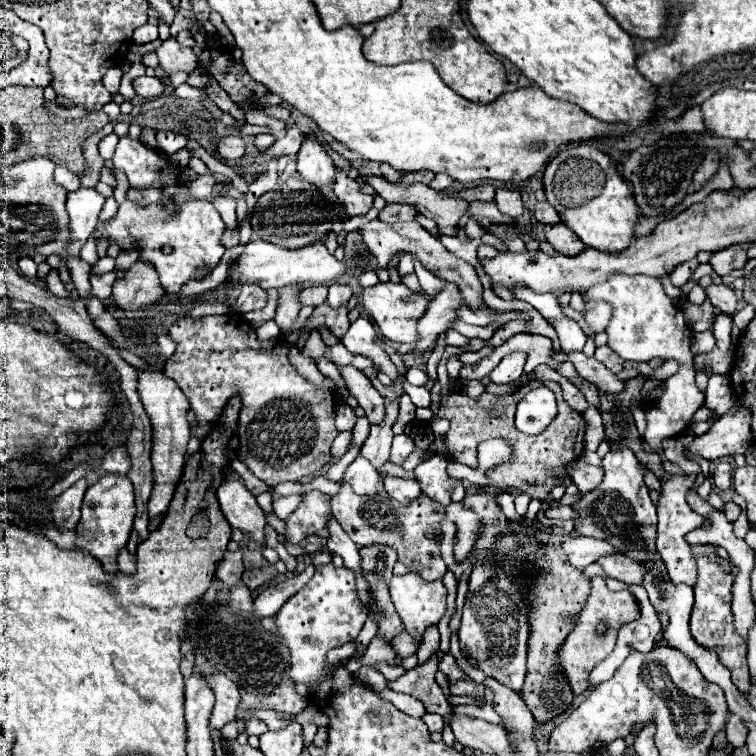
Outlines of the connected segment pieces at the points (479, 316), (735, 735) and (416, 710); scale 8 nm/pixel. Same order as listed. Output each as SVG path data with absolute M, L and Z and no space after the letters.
M487 306L481 308L479 312L469 312L469 310L461 308L461 310L459 310L459 318L461 318L463 322L467 322L467 324L475 324L475 326L487 326L487 324L491 322L491 314L489 314Z
M731 716L729 722L727 722L727 742L733 746L733 748L741 748L745 746L745 740L747 740L747 722L741 718L741 716Z
M389 688L379 690L377 694L379 694L379 696L383 696L383 700L391 700L395 708L399 708L401 712L405 712L405 714L409 714L409 716L423 718L423 714L425 714L425 706L423 706L423 702L421 702L421 700L417 700L415 696L397 694L397 692L389 690Z

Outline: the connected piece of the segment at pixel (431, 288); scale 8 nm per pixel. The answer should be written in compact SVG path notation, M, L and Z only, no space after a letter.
M415 262L415 274L417 274L417 278L419 278L419 284L431 294L431 296L435 296L437 292L441 292L441 288L443 288L443 280L441 278L437 278L435 274L431 274L431 272L427 272L419 262Z

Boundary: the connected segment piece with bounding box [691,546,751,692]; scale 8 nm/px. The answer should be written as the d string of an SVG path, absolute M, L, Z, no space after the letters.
M691 546L693 556L697 556L699 566L699 580L695 586L695 604L691 612L691 636L697 644L701 644L707 650L715 650L719 656L719 662L729 668L733 684L747 692L751 688L749 668L747 668L747 640L735 632L733 626L733 614L731 614L731 586L733 586L733 574L725 572L719 566L719 554L713 546Z

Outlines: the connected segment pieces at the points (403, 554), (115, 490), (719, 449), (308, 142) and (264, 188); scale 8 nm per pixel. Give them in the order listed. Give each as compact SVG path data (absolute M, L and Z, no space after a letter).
M341 482L341 492L331 498L331 514L359 548L375 544L389 546L397 552L401 564L405 564L411 572L419 574L427 582L435 582L445 576L447 566L439 554L439 542L425 536L425 530L441 528L439 522L445 516L445 506L429 500L425 494L405 506L385 494L357 496L353 490L349 490L349 484Z
M107 474L99 478L95 486L85 492L83 506L81 506L81 520L77 524L77 546L87 550L95 560L101 562L103 570L109 574L119 572L117 556L127 546L131 528L135 518L135 500L133 500L133 486L129 478L121 478L119 474Z
M735 404L727 414L719 418L719 422L711 424L709 432L697 436L687 448L685 456L701 456L705 460L719 460L725 456L745 454L751 444L751 428L749 416L741 404Z
M315 136L303 138L303 146L297 154L297 170L301 178L325 186L333 186L337 172L331 156L325 152L323 144Z
M272 158L267 165L267 172L258 176L256 180L249 185L250 193L246 195L248 207L254 207L260 196L276 188L278 181L277 164L278 159Z

